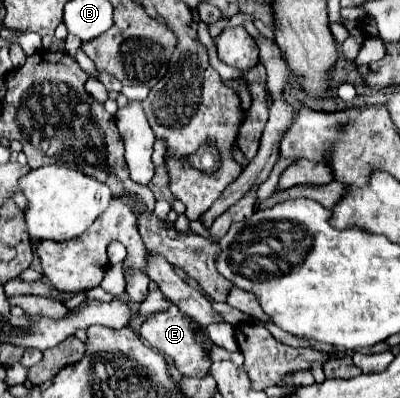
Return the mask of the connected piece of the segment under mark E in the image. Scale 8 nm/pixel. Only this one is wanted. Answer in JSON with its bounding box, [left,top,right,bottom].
[141,305,211,377]

